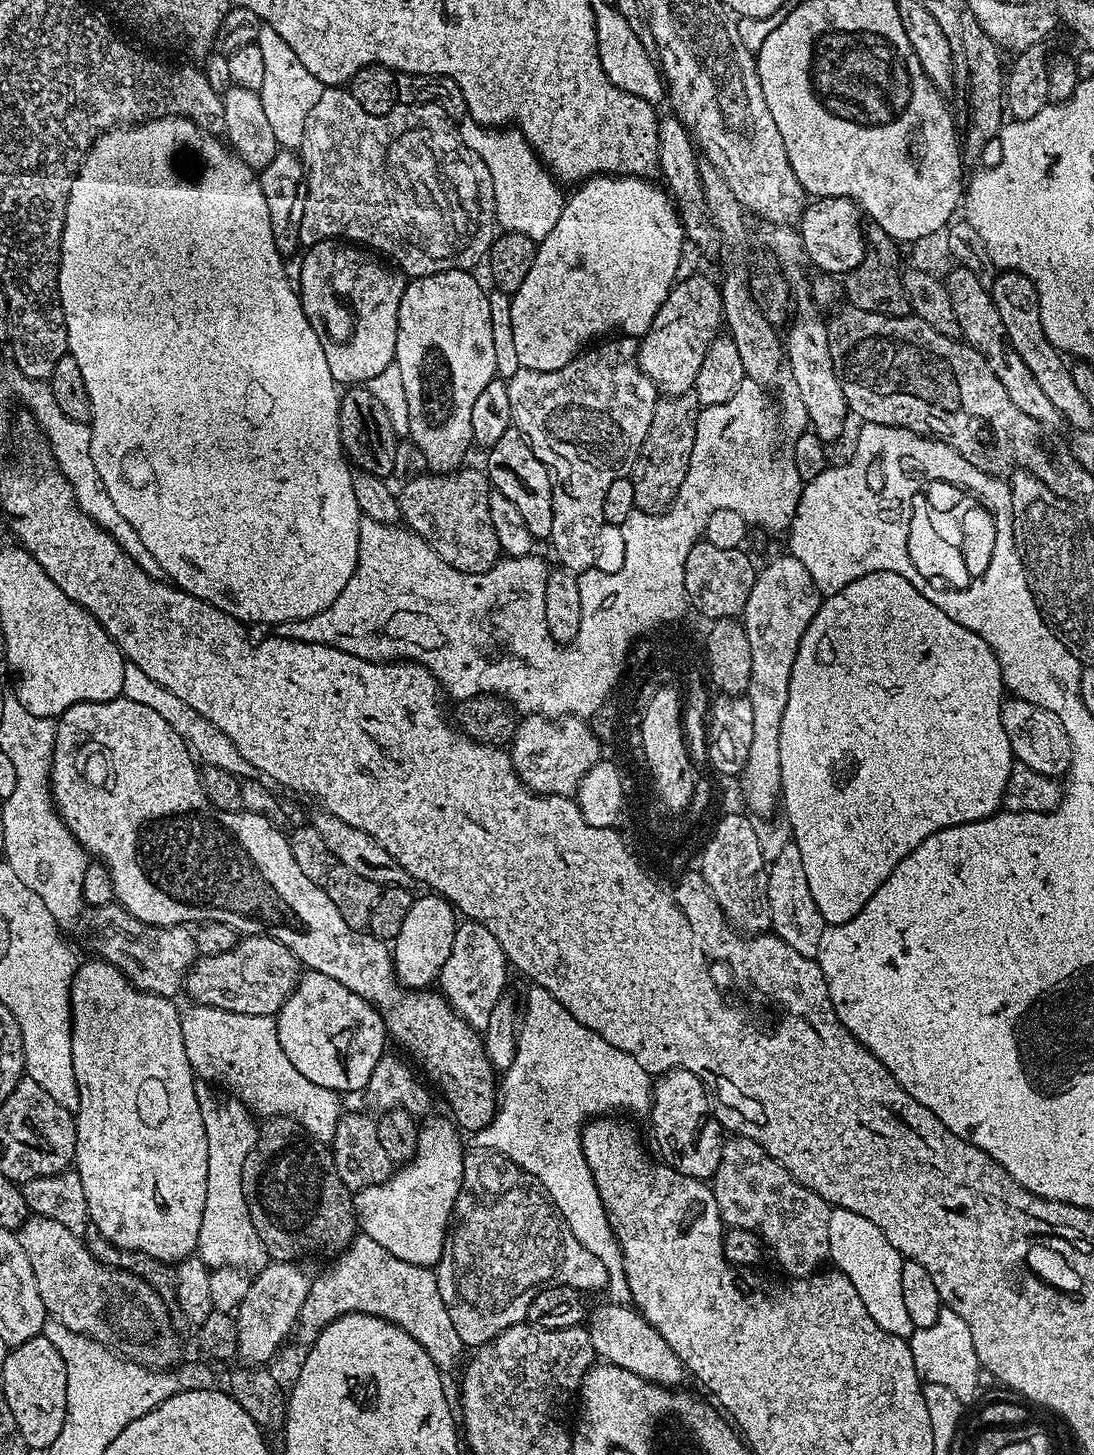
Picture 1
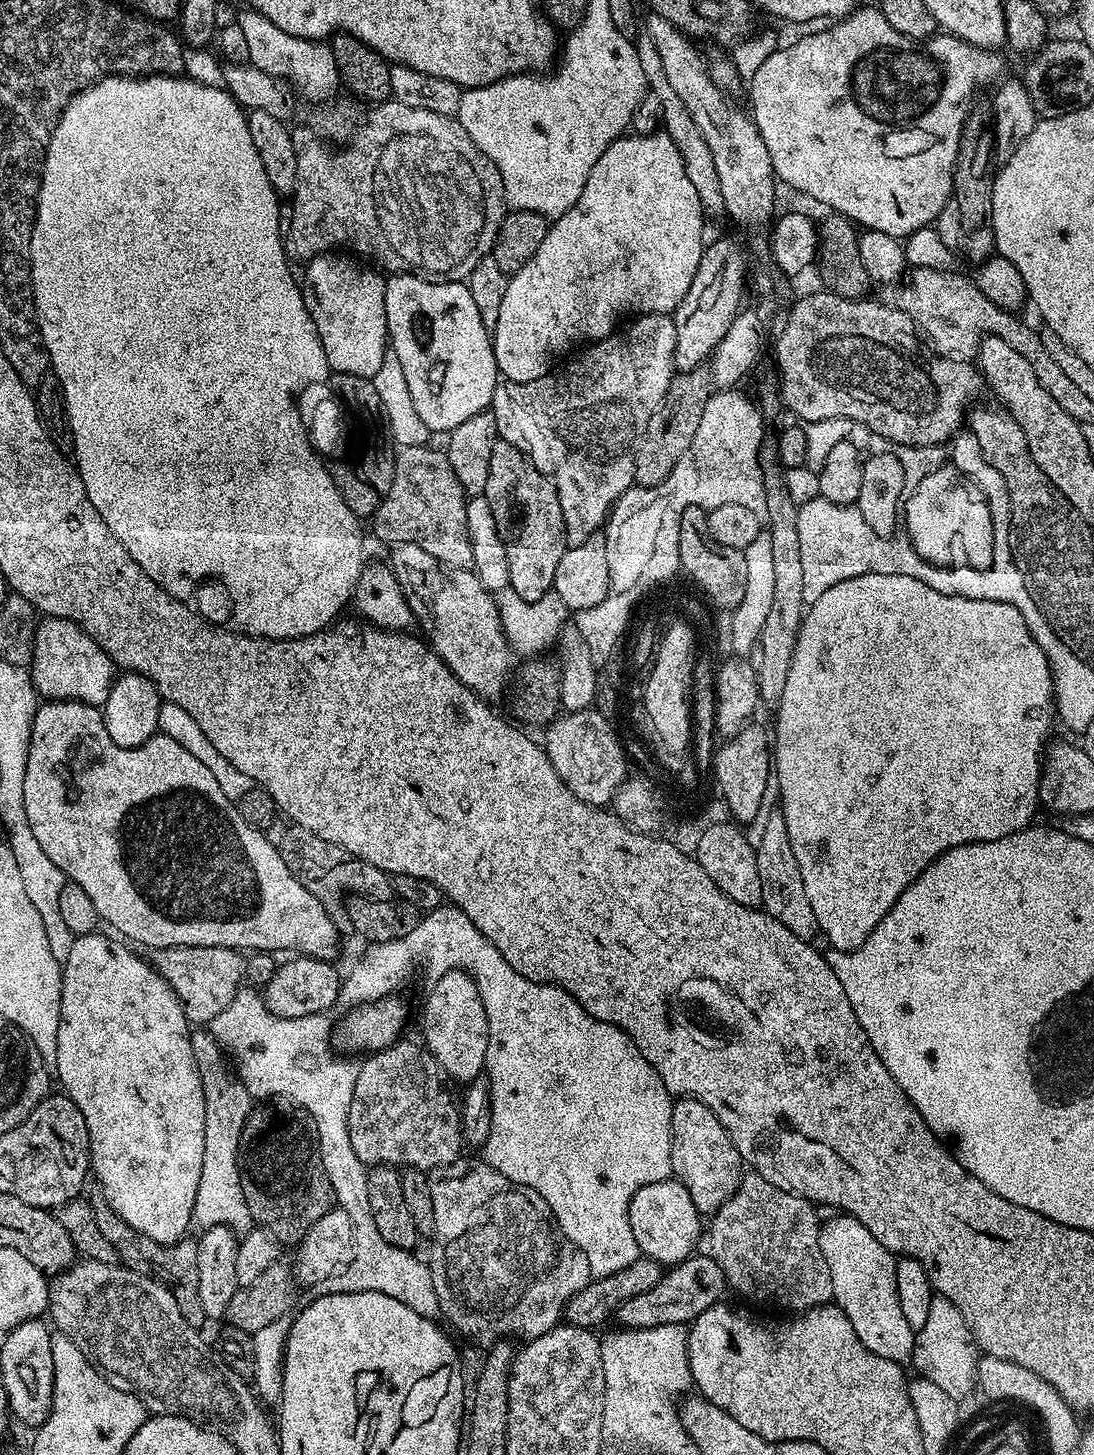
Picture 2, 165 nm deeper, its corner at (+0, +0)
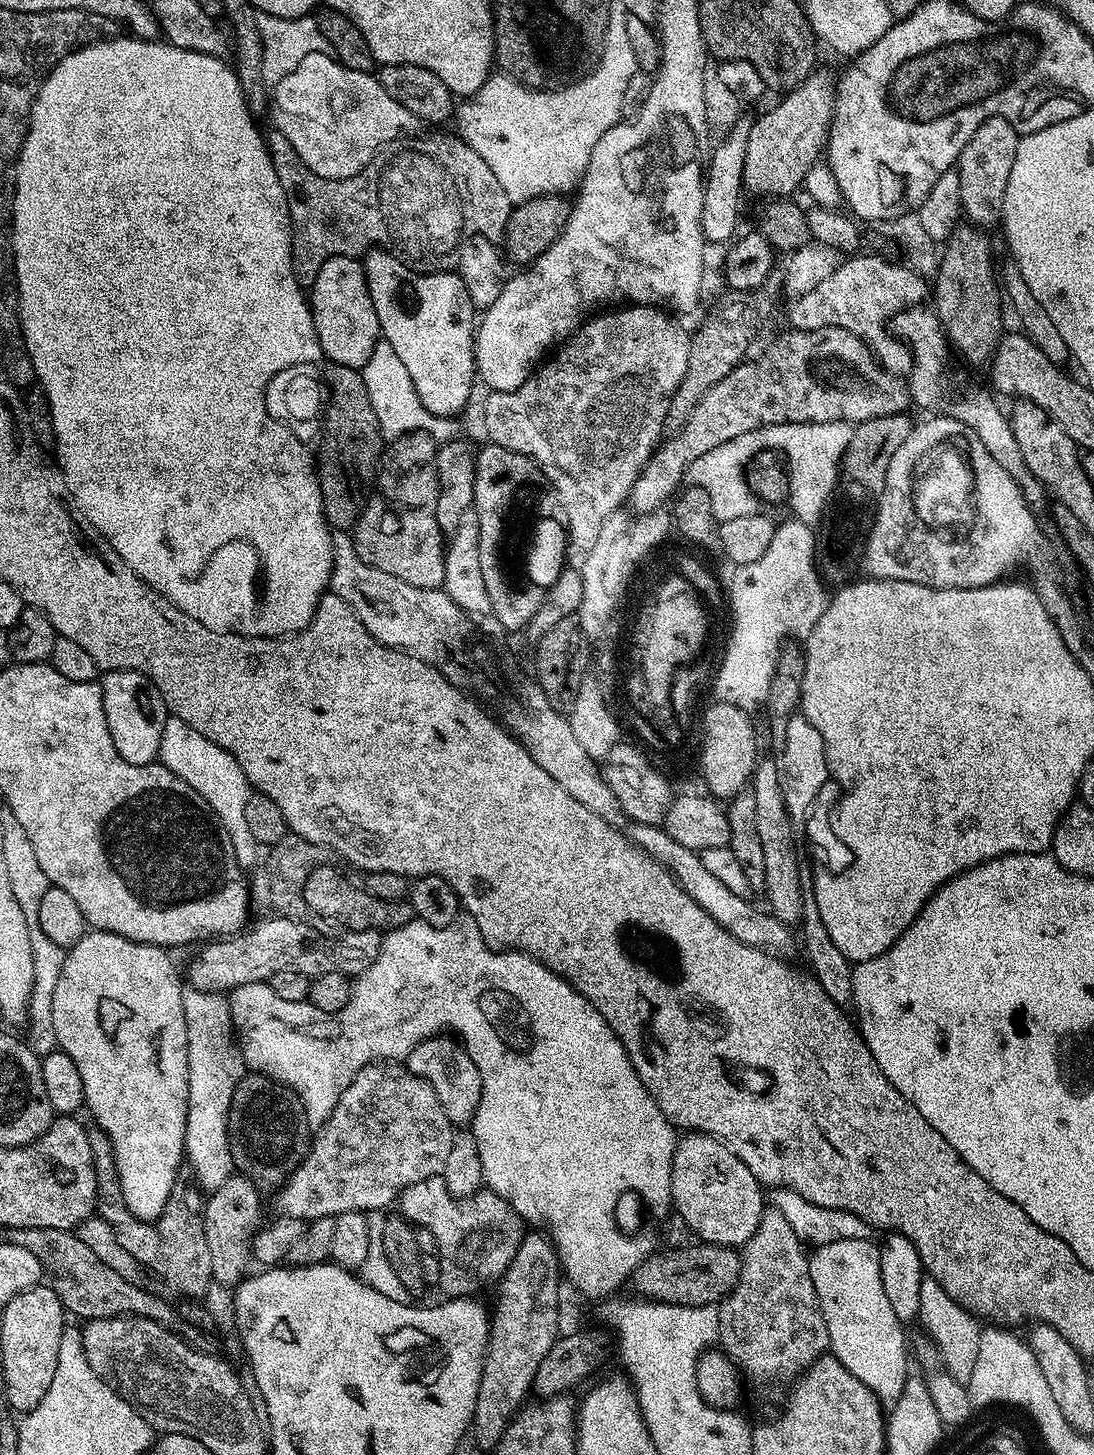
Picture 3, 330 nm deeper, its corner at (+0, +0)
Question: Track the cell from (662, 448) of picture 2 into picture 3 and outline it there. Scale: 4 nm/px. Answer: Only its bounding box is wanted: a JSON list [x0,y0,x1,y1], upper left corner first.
[664,270,784,434]

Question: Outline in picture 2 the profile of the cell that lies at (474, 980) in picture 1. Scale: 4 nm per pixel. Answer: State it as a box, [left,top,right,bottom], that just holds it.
[422,972,488,1082]

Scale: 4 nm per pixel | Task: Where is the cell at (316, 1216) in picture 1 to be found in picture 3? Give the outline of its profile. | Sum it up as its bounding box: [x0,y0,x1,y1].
[228,1071,310,1193]

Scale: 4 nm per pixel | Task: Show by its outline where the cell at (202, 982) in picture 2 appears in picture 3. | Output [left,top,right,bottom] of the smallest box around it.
[186,915,381,994]

